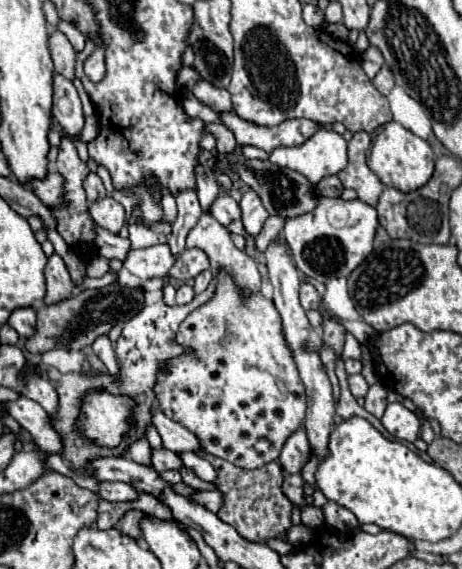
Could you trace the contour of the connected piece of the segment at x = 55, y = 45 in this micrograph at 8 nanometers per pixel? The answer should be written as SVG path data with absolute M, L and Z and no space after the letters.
M55 30L49 36L49 52L55 64L55 72L73 80L75 78L75 50L63 32Z

